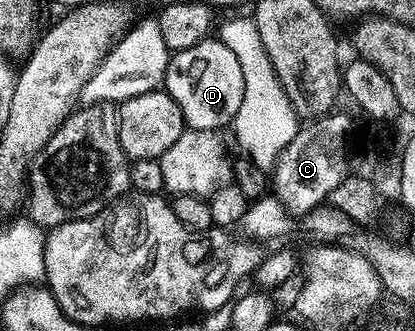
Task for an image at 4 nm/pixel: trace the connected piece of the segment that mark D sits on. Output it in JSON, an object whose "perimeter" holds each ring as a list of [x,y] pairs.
{"perimeter":[[[208,36],[191,48],[176,50],[168,57],[165,89],[181,108],[184,123],[190,129],[222,131],[223,126],[230,127],[234,123],[237,108],[241,108],[245,80],[241,76],[241,64],[237,64],[237,56],[233,56],[233,52],[229,52],[229,48],[218,37]]]}

